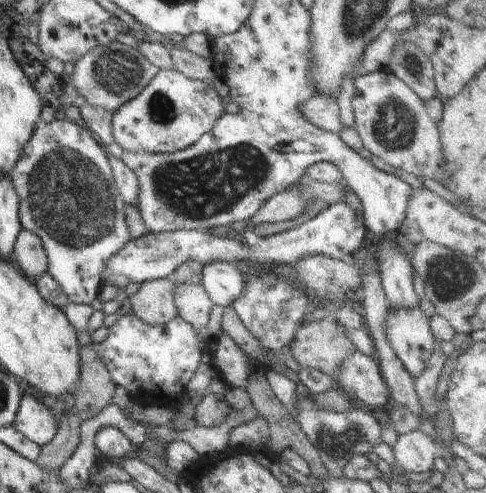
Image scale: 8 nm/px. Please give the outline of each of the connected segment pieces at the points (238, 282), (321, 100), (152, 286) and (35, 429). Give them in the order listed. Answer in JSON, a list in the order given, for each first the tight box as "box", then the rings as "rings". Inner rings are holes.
[{"box":[201,262,245,307],"rings":[[[216,262],[203,266],[201,286],[214,305],[228,307],[245,290],[245,280],[231,263]]]},{"box":[299,95,344,134],"rings":[[[315,95],[299,105],[299,112],[307,122],[321,130],[336,134],[344,130],[336,99]]]},{"box":[128,277,177,325],"rings":[[[172,277],[143,283],[128,304],[132,313],[145,324],[164,325],[177,316],[173,302],[175,284]]]},{"box":[12,391,57,448],"rings":[[[33,391],[25,394],[12,424],[23,436],[41,448],[49,444],[57,432],[55,421],[48,407],[41,402],[41,396]]]}]

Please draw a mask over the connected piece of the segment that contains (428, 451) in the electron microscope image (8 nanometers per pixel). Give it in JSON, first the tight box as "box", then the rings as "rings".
{"box":[391,431,440,474],"rings":[[[421,431],[399,435],[396,443],[394,443],[391,448],[396,462],[400,465],[400,469],[411,474],[420,474],[421,472],[430,471],[434,468],[434,458],[440,454],[439,445],[435,444],[430,436]]]}

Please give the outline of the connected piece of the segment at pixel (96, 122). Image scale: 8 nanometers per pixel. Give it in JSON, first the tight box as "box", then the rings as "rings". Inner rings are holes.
{"box":[80,103,123,159],"rings":[[[87,103],[80,107],[81,116],[89,133],[94,132],[102,142],[102,146],[106,146],[106,154],[121,159],[123,149],[116,143],[112,131],[113,114],[101,107],[92,107]]]}

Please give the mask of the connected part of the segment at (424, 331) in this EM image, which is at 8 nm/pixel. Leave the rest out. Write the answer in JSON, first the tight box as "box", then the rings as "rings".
{"box":[386,309,436,378],"rings":[[[397,309],[387,313],[386,337],[404,369],[418,378],[426,368],[436,348],[429,328],[429,318],[418,309]]]}

